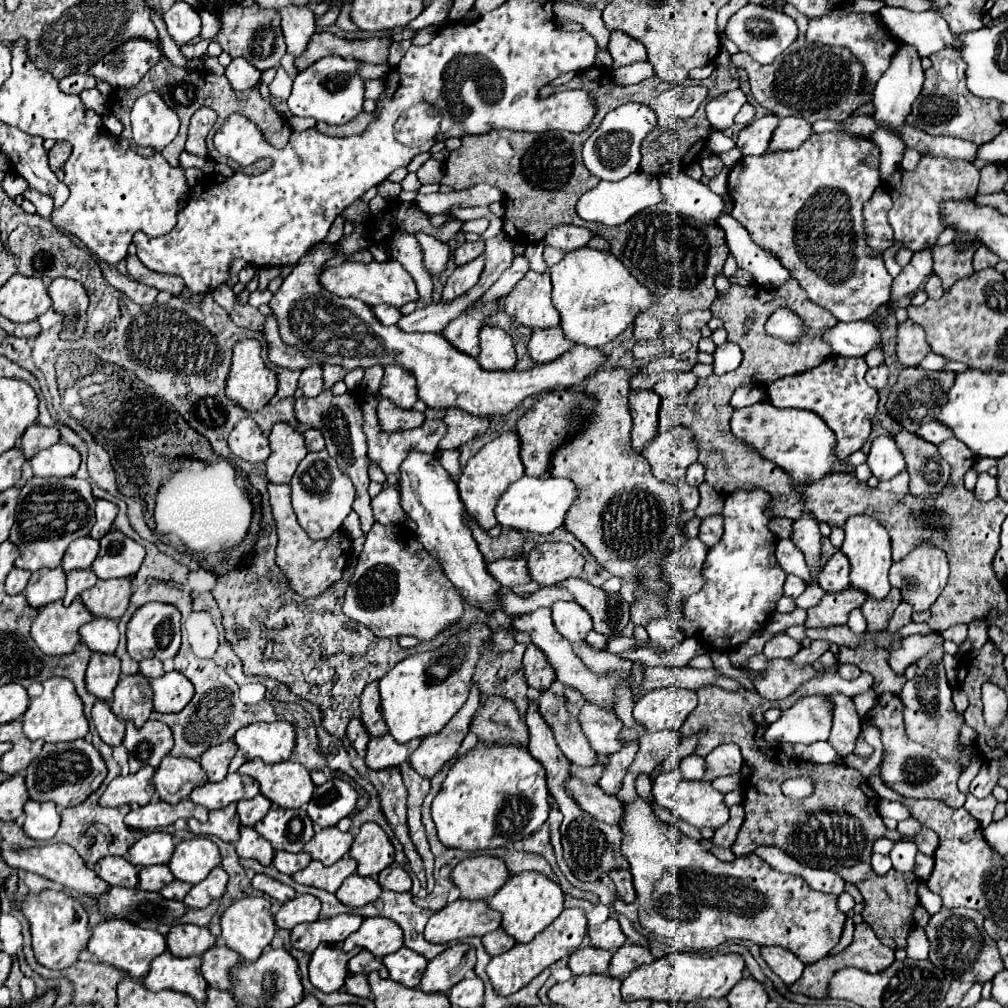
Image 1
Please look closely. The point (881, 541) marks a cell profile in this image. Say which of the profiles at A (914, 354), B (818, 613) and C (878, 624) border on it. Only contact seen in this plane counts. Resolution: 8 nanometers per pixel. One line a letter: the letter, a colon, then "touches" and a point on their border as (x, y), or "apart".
A: apart
B: touches (859, 590)
C: touches (882, 598)

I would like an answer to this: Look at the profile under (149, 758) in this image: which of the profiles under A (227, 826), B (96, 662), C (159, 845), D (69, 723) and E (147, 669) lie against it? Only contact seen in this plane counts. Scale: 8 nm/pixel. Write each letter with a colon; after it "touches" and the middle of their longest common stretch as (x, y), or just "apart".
A: apart
B: apart
C: apart
D: apart
E: apart

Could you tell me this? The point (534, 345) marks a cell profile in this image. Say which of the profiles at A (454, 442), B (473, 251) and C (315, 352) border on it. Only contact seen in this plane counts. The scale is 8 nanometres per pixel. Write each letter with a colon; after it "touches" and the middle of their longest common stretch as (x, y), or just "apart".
A: apart
B: apart
C: touches (557, 357)

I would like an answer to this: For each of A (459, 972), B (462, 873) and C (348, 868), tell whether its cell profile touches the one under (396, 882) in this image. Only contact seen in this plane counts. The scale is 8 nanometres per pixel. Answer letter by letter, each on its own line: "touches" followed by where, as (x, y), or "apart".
A: apart
B: apart
C: apart

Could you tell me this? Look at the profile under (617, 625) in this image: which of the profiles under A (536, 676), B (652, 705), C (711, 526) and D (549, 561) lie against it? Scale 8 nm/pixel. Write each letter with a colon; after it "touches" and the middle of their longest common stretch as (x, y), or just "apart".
A: apart
B: apart
C: apart
D: touches (568, 578)

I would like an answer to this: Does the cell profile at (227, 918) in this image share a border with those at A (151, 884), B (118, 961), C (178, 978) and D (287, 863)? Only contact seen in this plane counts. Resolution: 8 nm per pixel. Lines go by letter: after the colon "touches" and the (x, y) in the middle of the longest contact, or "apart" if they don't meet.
A: apart
B: apart
C: apart
D: apart

